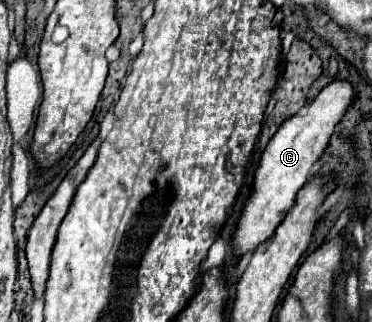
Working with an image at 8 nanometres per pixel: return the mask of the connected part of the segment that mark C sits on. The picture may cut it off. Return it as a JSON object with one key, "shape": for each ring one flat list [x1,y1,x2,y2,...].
{"shape":[[336,77,330,81,320,95,300,113,286,119,282,127,276,131,272,141,262,153,260,167,256,171,256,183,250,199,246,201,246,207,242,211,242,217,238,219,238,229,234,235,234,251,236,255,244,255,252,251,256,245,262,243,262,239,270,237,280,219,292,209,296,203,296,195,306,183,314,163,328,147,328,141,336,129,336,125,342,121,344,113,352,105,354,99,354,85,346,79]]}

